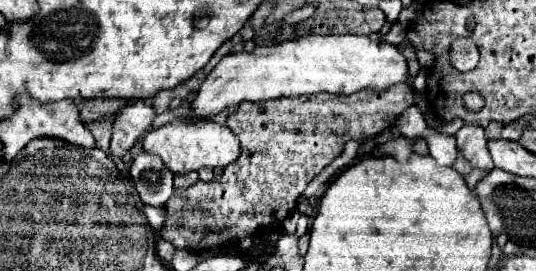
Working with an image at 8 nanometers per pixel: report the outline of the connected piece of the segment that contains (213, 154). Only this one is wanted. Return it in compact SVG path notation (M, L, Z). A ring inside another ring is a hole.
M175 119L173 123L161 129L149 131L143 137L143 149L147 153L159 155L173 175L199 171L203 167L209 167L209 169L227 167L235 163L241 153L239 139L227 127L221 127L215 121L191 121L191 119Z

